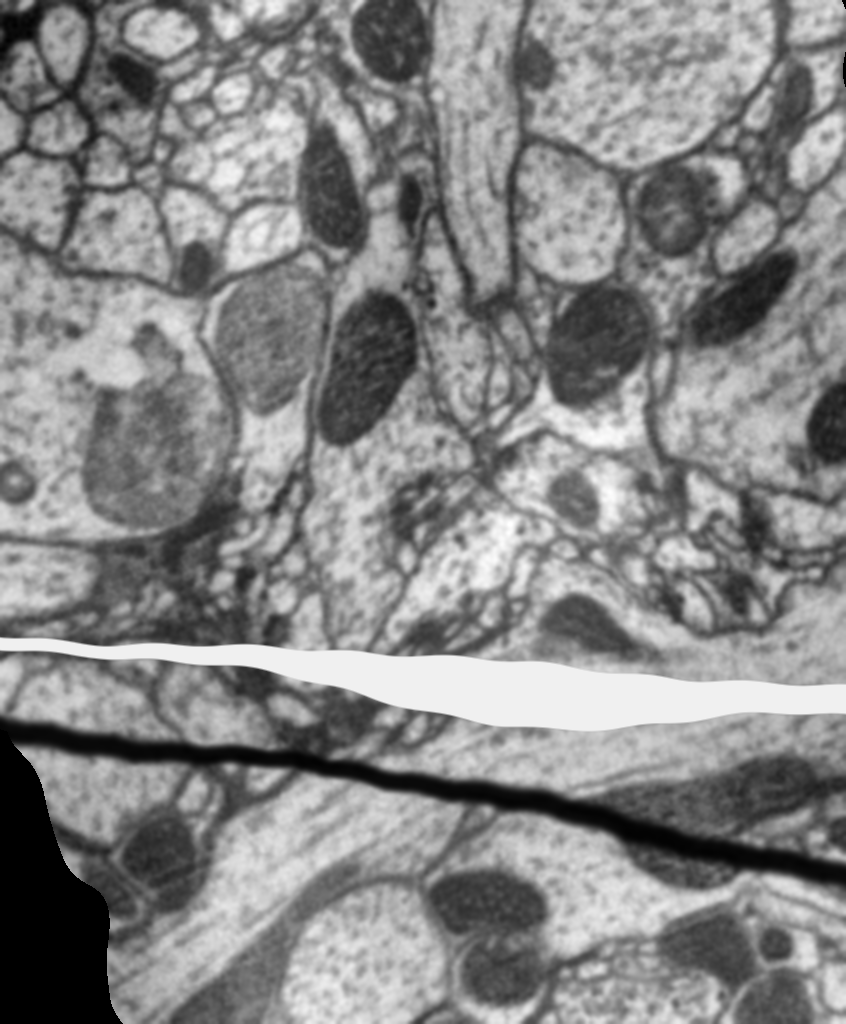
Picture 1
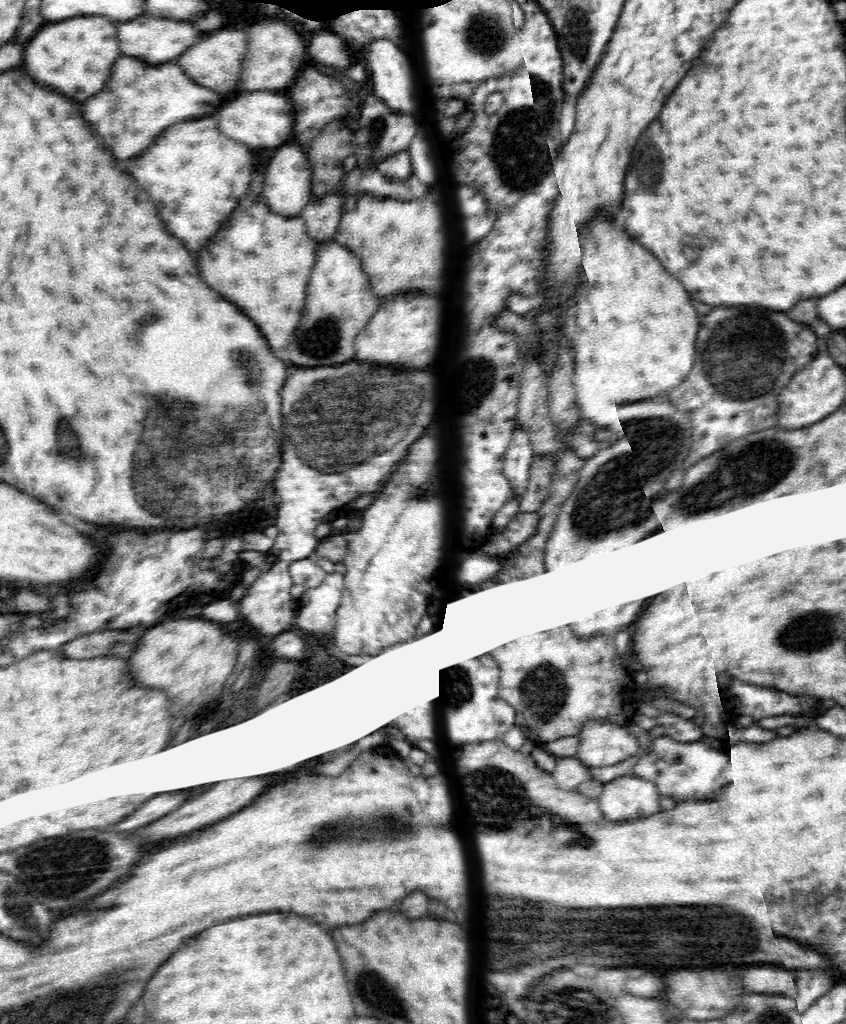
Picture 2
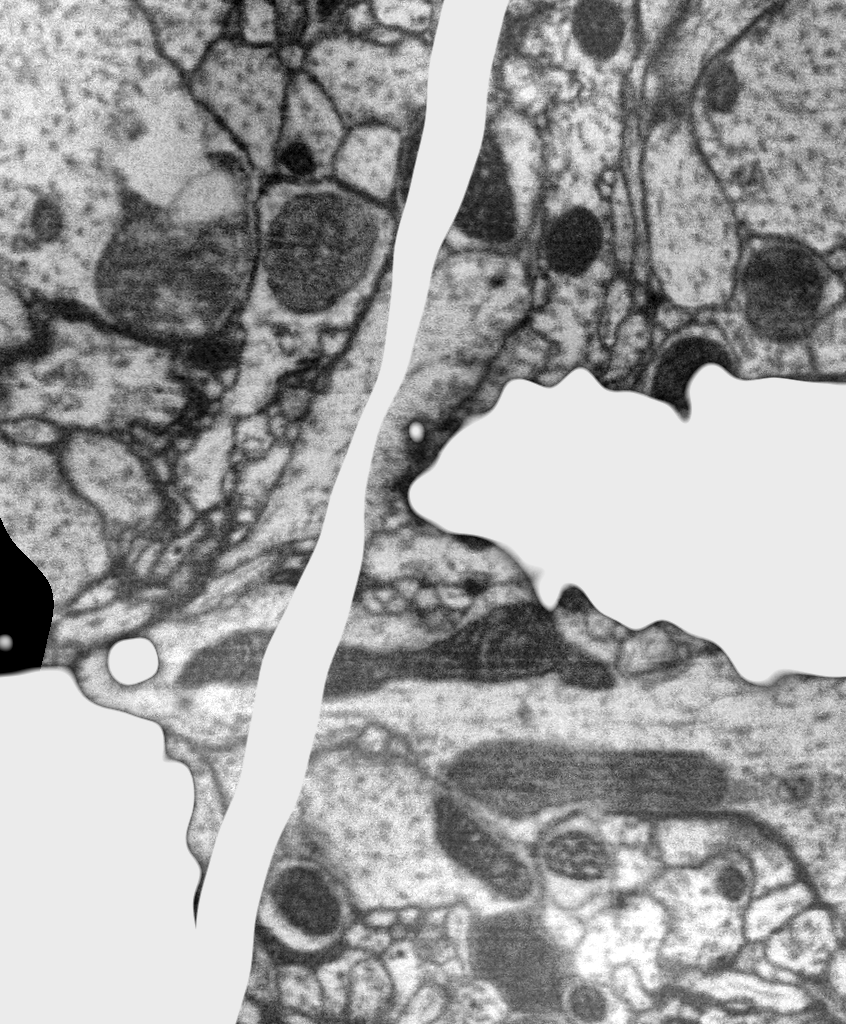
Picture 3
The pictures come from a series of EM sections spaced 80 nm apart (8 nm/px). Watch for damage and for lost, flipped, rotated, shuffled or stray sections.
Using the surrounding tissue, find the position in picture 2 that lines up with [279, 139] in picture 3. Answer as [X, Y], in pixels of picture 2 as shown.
[300, 331]

